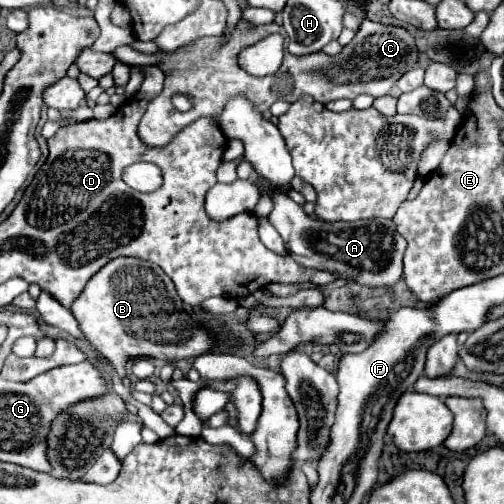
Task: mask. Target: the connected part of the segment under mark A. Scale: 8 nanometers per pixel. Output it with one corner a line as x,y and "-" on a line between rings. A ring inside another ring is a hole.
253,174
253,182
259,182
271,192
273,210
269,214
271,224
281,234
287,252
307,268
327,270
339,278
355,280
365,286
393,286
403,274
403,254
407,242
397,234
395,222
387,218
357,220
357,222
325,222
305,214
303,206
293,202
287,192
269,186
263,178

